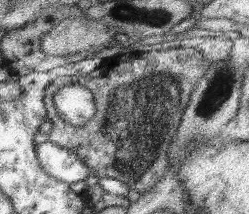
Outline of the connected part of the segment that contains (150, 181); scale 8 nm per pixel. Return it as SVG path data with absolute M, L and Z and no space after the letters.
M181 44L152 47L141 49L138 52L122 53L106 66L98 67L87 75L76 75L70 80L79 86L88 88L95 97L96 114L92 120L78 127L69 125L62 120L58 110L52 106L54 86L48 86L44 94L44 104L47 110L47 119L52 121L52 128L48 132L48 140L66 148L82 157L86 167L92 174L100 177L114 177L127 184L130 189L137 190L140 194L152 189L160 177L167 172L169 162L169 146L179 127L180 116L189 104L191 93L194 91L196 81L204 75L210 67L210 62L194 48Z

